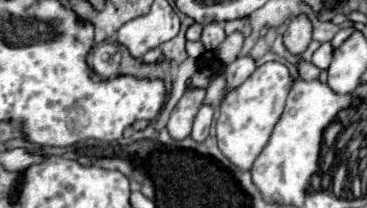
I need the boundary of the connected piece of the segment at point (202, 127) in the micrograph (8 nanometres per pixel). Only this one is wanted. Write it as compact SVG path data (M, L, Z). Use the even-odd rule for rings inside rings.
M205 105L199 109L197 117L195 117L195 123L193 123L193 131L191 131L191 139L193 141L205 141L209 137L209 125L213 121L213 107Z

